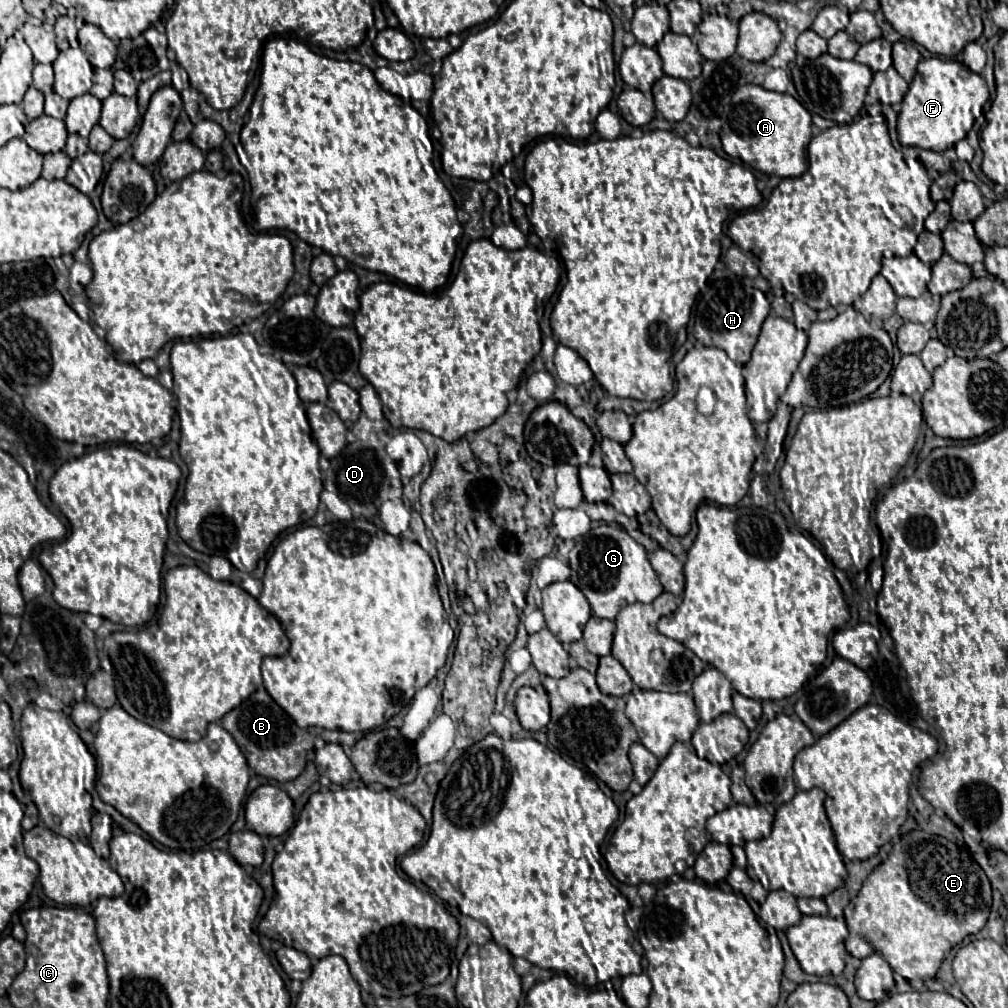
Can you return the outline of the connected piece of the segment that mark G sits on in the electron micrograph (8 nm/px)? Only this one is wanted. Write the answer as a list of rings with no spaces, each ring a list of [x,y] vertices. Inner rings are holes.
[[[599,525],[575,541],[569,551],[569,567],[573,571],[571,581],[587,597],[591,611],[599,619],[615,619],[617,613],[631,603],[651,603],[663,593],[663,585],[653,571],[647,551],[625,529],[613,525]]]

